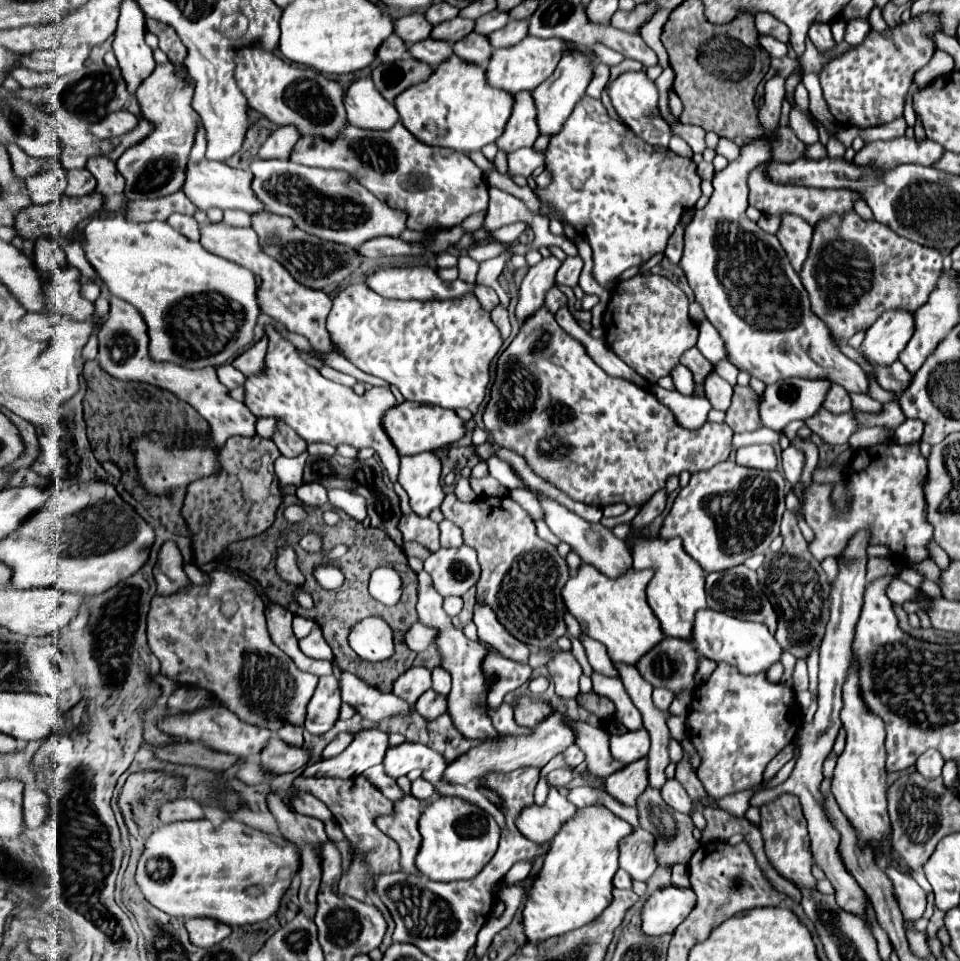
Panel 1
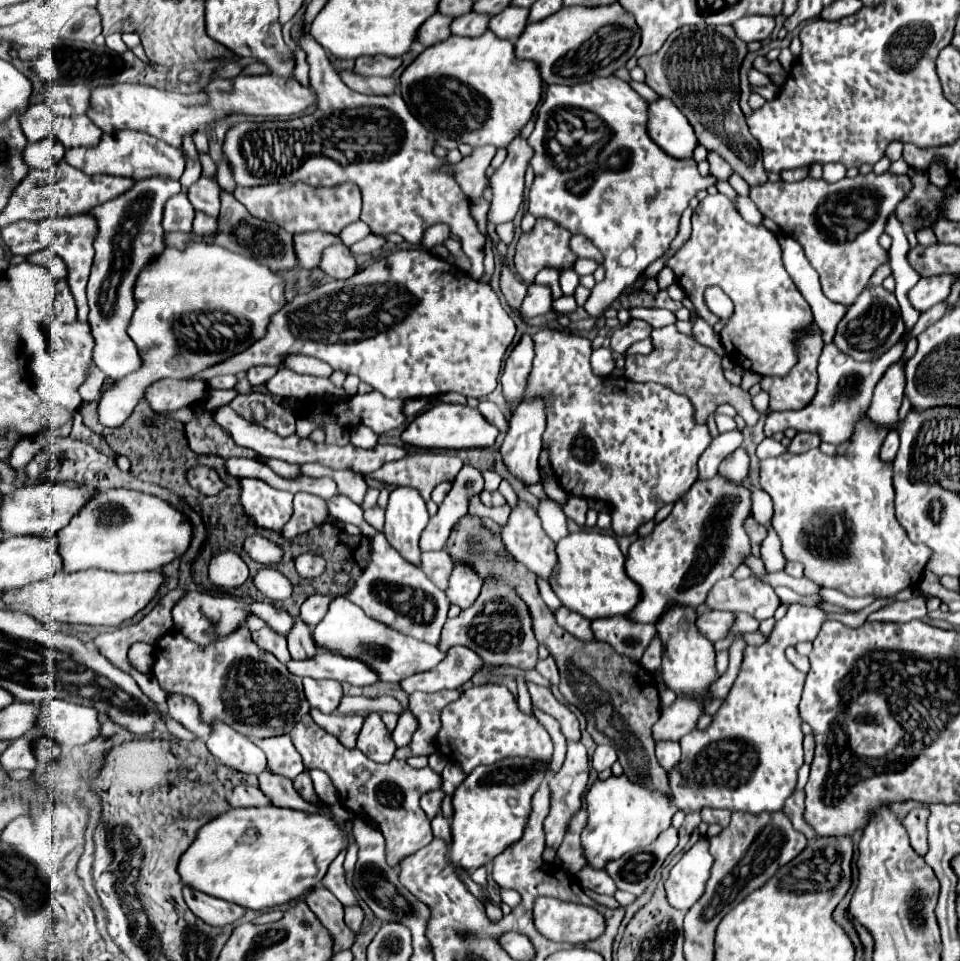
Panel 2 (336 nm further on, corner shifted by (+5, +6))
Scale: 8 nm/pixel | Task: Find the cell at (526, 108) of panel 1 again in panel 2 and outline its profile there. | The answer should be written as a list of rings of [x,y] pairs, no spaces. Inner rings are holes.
[[[481,146],[481,148],[475,148],[471,156],[465,156],[459,164],[451,164],[447,170],[451,174],[455,174],[459,186],[463,188],[463,192],[475,200],[483,194],[483,190],[487,188],[489,180],[485,176],[485,170],[489,168],[493,156],[495,156],[495,150],[493,146]]]

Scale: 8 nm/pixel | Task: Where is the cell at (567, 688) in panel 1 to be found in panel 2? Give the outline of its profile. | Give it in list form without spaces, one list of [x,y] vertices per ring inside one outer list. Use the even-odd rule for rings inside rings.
[[[551,656],[545,658],[545,660],[539,660],[535,668],[537,668],[537,672],[539,672],[543,678],[547,678],[551,684],[559,684],[559,670],[557,670],[555,660],[553,660]]]

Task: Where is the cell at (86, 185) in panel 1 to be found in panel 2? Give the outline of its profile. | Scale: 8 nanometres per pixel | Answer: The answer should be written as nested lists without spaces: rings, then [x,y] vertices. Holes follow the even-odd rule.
[[[121,130],[113,134],[103,134],[97,148],[73,148],[65,154],[67,164],[85,172],[85,174],[113,174],[113,176],[127,176],[133,180],[165,176],[179,180],[185,170],[185,156],[181,150],[157,140],[145,132]]]

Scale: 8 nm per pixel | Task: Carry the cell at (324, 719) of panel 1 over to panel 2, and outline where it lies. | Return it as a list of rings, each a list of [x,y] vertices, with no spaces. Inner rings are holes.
[[[303,678],[305,686],[305,696],[311,704],[311,708],[321,710],[323,714],[331,714],[343,696],[341,682],[337,680],[313,680],[313,678]]]

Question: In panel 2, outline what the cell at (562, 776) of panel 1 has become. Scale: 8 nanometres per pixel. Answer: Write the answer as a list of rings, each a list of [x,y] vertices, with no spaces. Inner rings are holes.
[[[499,684],[473,686],[461,698],[441,712],[441,730],[437,734],[437,750],[459,762],[469,774],[481,764],[495,764],[509,756],[525,756],[543,764],[551,762],[553,742],[547,730],[531,716],[517,708],[515,696]]]

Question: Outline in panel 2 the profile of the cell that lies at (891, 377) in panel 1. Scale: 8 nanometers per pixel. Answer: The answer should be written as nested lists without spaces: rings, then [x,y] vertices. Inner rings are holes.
[[[877,286],[861,292],[861,296],[853,302],[853,306],[849,306],[847,314],[837,326],[833,342],[841,352],[849,354],[853,360],[869,362],[885,354],[901,338],[901,334],[903,334],[903,318],[895,294],[889,294],[883,286]]]

